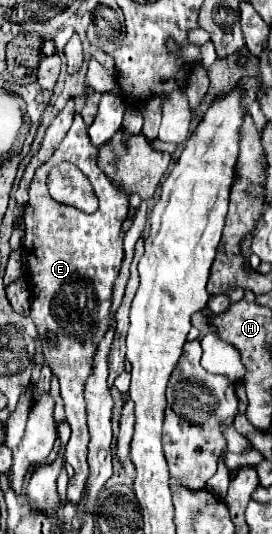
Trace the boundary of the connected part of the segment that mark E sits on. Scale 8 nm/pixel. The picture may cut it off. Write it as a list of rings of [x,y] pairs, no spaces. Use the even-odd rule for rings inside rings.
[[[76,114],[74,116],[74,124],[70,126],[70,130],[66,132],[64,140],[60,142],[60,146],[54,150],[52,158],[46,160],[34,174],[32,182],[30,182],[30,200],[24,208],[24,220],[26,220],[26,236],[22,240],[24,252],[26,252],[26,270],[30,274],[30,284],[32,284],[32,304],[30,304],[30,318],[36,324],[38,330],[38,338],[42,342],[42,354],[46,358],[46,364],[52,368],[54,376],[58,378],[60,384],[60,396],[64,400],[64,410],[66,410],[66,420],[72,428],[72,436],[66,444],[66,462],[74,468],[74,476],[68,482],[68,500],[70,502],[78,502],[86,476],[88,476],[88,462],[86,462],[86,450],[88,450],[88,432],[86,432],[86,402],[84,402],[84,384],[86,378],[90,376],[92,368],[94,368],[94,352],[98,348],[98,340],[102,340],[102,334],[106,332],[106,328],[110,328],[112,324],[112,316],[110,316],[110,296],[112,296],[112,288],[114,288],[114,280],[120,274],[122,262],[124,262],[124,248],[122,248],[122,224],[128,218],[128,210],[130,210],[130,194],[122,192],[122,188],[118,188],[100,168],[98,168],[98,148],[94,148],[94,144],[88,138],[88,126],[84,124],[82,116]],[[60,162],[71,162],[74,166],[78,166],[82,170],[82,174],[90,180],[96,196],[98,196],[98,210],[94,214],[84,214],[78,208],[72,206],[62,206],[56,200],[52,200],[52,196],[48,194],[48,186],[46,186],[46,178],[52,166],[56,166]]]

